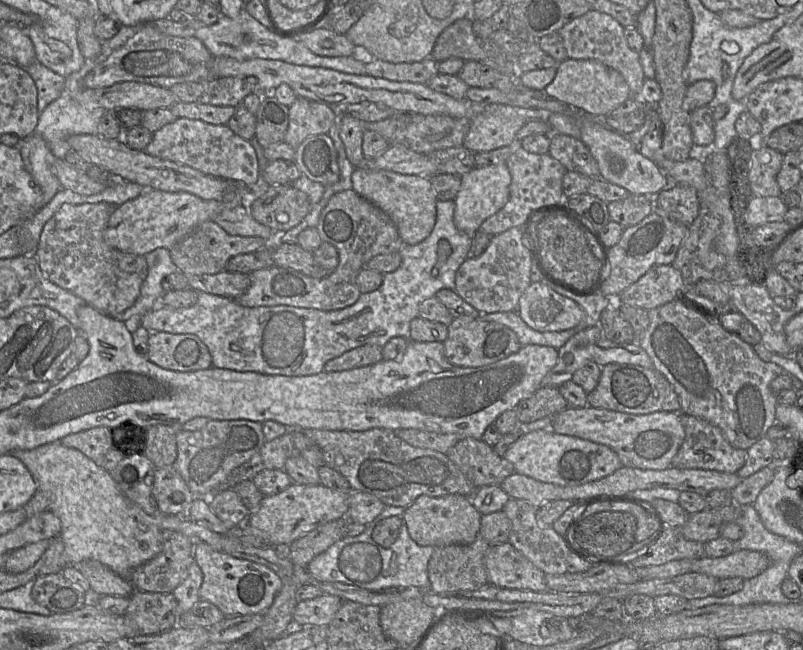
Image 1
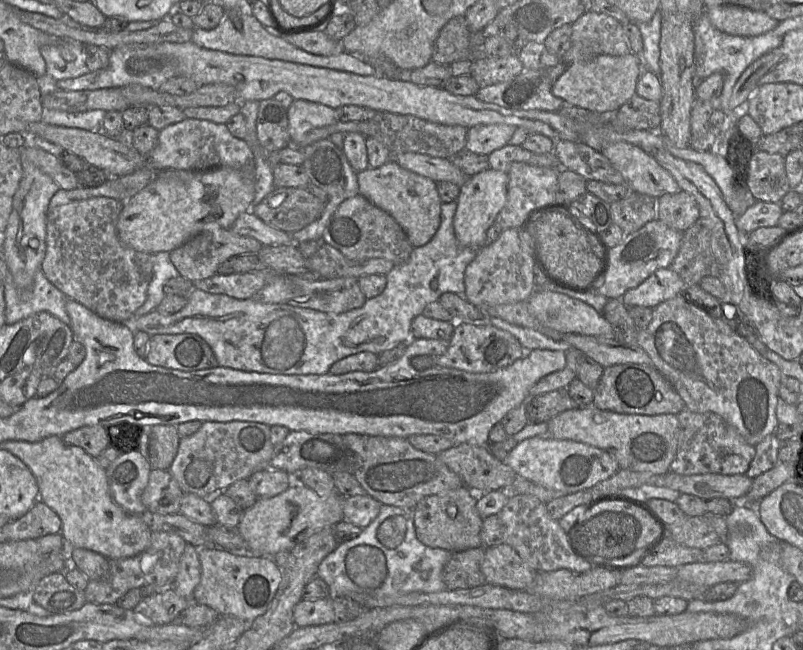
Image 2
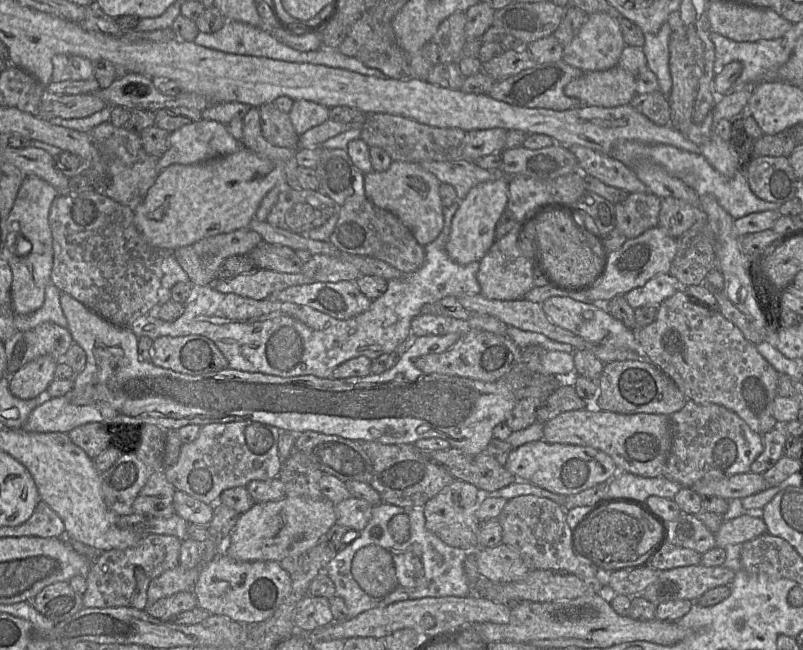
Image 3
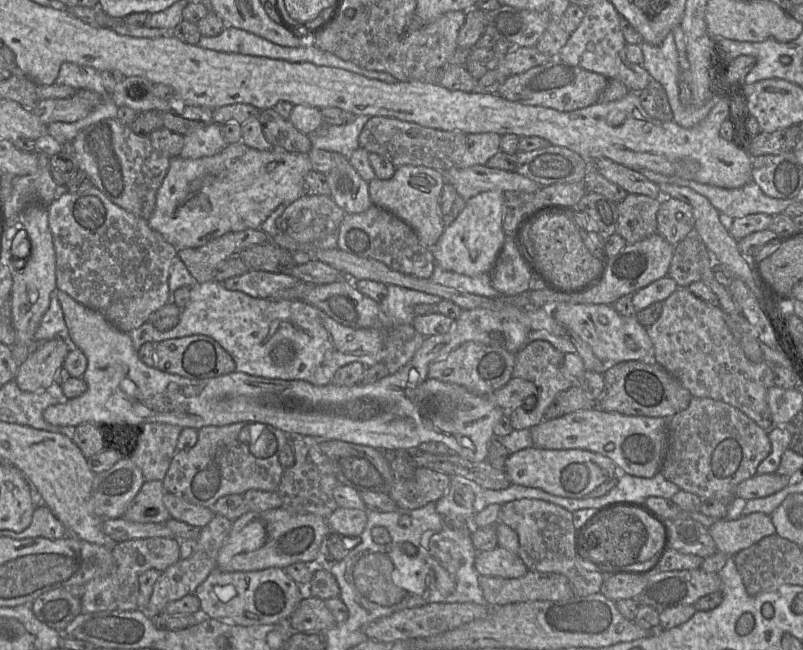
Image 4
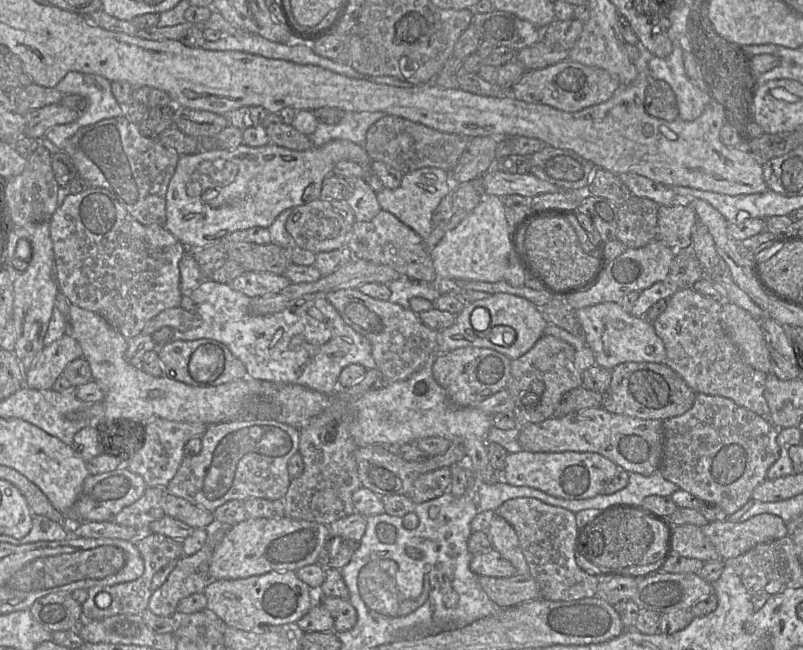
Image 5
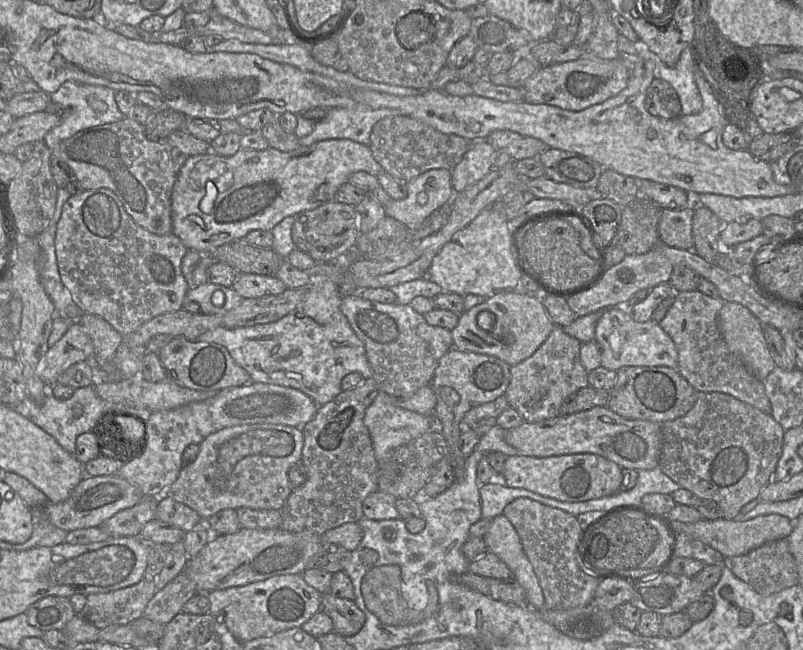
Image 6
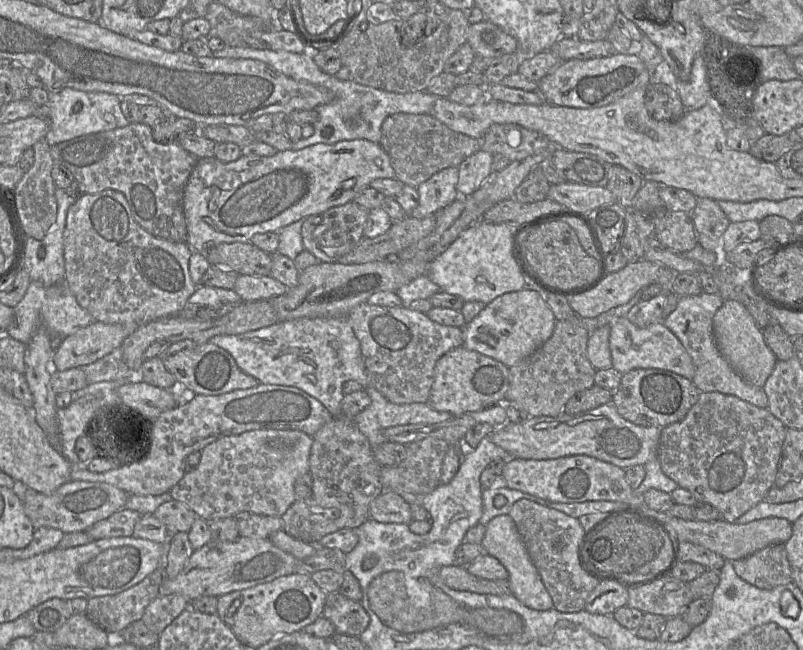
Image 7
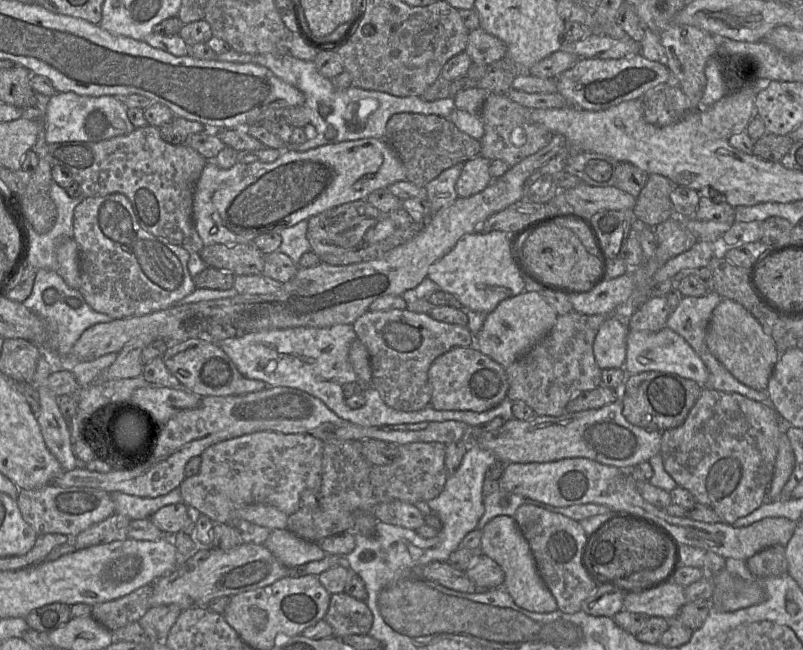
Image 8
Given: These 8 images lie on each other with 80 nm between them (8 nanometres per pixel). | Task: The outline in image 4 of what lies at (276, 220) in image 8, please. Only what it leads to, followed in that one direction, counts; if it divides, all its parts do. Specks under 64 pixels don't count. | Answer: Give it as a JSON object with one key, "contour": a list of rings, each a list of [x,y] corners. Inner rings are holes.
{"contour":[[[241,141],[227,145],[213,156],[198,159],[170,158],[165,178],[157,191],[155,209],[147,223],[177,250],[198,248],[229,232],[259,229],[281,204],[290,204],[303,196],[304,178],[312,169],[308,153],[292,153],[280,147],[260,151]]]}

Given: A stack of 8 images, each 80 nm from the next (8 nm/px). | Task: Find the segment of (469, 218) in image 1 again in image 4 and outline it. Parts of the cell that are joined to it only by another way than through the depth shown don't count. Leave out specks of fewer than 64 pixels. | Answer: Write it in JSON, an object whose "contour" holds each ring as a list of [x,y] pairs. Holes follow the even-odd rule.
{"contour":[[[486,191],[470,198],[431,249],[436,264],[444,270],[467,276],[490,274],[506,240],[502,227],[504,204],[502,191]]]}

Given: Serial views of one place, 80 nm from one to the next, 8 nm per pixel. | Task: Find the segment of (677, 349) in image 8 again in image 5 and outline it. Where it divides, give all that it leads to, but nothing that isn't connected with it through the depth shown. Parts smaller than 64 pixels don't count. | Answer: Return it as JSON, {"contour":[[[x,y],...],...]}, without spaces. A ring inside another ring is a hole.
{"contour":[[[601,303],[574,311],[584,331],[584,342],[593,352],[597,366],[612,370],[627,362],[665,363],[665,346],[653,324],[625,312],[618,303]]]}

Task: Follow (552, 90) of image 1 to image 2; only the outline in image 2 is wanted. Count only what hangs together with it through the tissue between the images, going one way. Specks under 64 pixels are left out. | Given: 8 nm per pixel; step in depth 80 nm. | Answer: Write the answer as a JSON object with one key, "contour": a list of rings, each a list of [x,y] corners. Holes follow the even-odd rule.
{"contour":[[[633,52],[622,56],[601,54],[589,62],[568,65],[552,87],[552,94],[567,104],[592,114],[617,111],[636,94],[638,79],[643,73],[643,59]]]}

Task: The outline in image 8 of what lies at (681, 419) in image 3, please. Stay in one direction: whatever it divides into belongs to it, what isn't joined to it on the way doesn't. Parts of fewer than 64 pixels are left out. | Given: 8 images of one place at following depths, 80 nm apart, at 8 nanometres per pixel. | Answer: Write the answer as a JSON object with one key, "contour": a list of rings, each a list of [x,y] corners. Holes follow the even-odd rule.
{"contour":[[[703,388],[684,423],[662,432],[659,453],[665,471],[677,486],[690,491],[696,502],[712,508],[724,522],[732,525],[738,518],[752,513],[767,500],[780,434],[780,417],[765,404],[738,393]]]}

